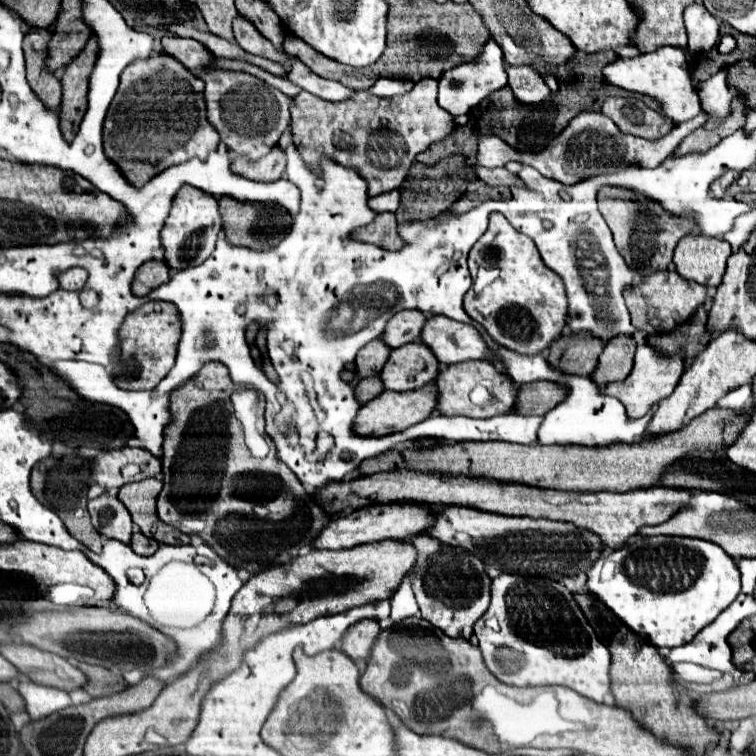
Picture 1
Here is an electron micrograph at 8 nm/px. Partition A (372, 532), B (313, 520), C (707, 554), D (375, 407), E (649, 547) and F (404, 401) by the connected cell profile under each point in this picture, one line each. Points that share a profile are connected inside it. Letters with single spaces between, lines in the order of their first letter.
A
B
C E
D F

